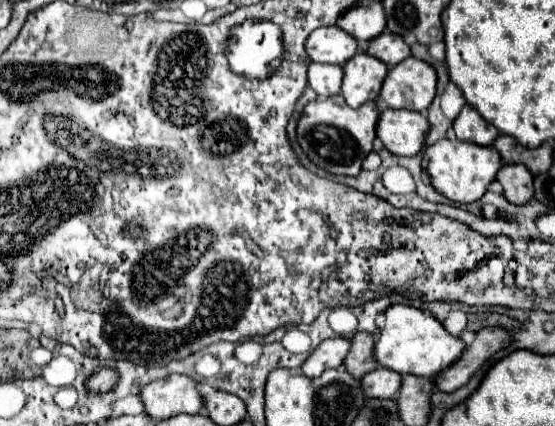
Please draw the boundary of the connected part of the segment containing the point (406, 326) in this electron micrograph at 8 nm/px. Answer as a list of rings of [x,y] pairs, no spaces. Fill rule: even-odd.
[[[392,304],[384,312],[386,324],[374,342],[374,358],[380,366],[400,374],[414,374],[434,378],[438,372],[448,368],[460,358],[466,344],[460,338],[448,334],[434,316],[406,304]]]

